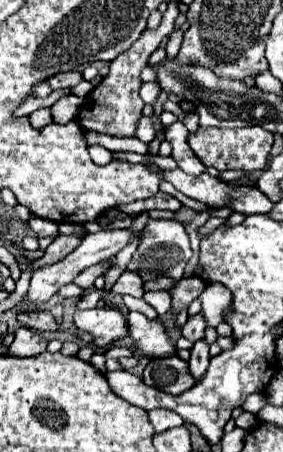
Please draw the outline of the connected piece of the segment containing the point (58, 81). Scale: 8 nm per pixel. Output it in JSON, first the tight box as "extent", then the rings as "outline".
{"extent":[47,71,83,89],"outline":[[[69,71],[69,73],[59,73],[55,75],[53,79],[47,79],[47,83],[53,87],[53,89],[71,89],[75,87],[77,83],[81,83],[83,77],[79,71]]]}

